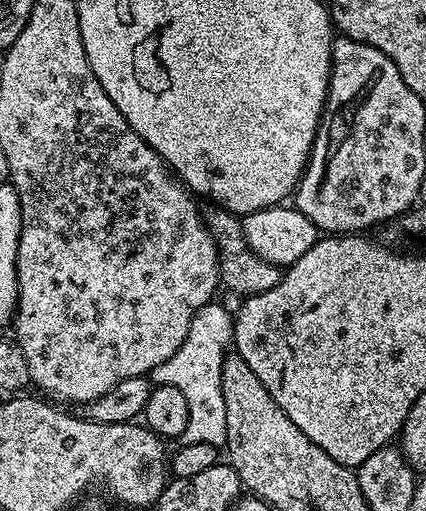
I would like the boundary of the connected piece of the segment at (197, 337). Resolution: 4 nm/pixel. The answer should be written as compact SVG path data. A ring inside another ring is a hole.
M210 302L203 305L191 318L191 326L187 330L187 338L183 338L183 346L175 350L167 362L154 368L151 380L154 385L170 384L183 390L183 398L187 398L189 415L187 430L183 437L184 443L207 442L218 446L224 445L227 438L227 426L224 419L204 420L201 416L218 415L219 385L221 382L221 367L227 355L227 349L233 342L234 313L224 308L221 302Z

